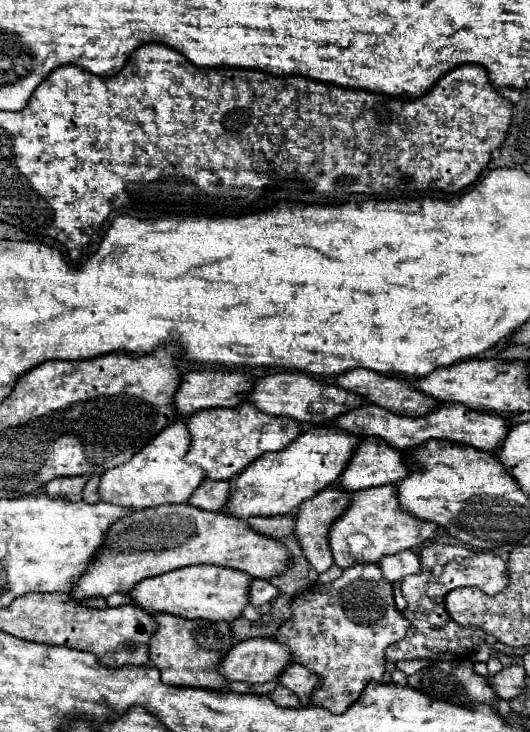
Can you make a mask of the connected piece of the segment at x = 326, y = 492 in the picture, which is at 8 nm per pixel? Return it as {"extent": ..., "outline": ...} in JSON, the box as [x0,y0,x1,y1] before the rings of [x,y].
{"extent":[294,486,350,574],"outline":[[[328,486],[320,494],[316,494],[314,498],[304,500],[300,504],[298,512],[296,512],[296,518],[294,518],[296,530],[294,530],[294,534],[296,534],[298,542],[300,542],[300,548],[302,548],[304,556],[306,556],[306,560],[310,562],[310,566],[318,574],[326,572],[334,564],[332,552],[330,552],[330,546],[328,546],[328,530],[330,530],[330,524],[346,510],[348,504],[350,504],[350,496],[346,492],[340,492],[340,490],[332,488],[332,486]]]}

